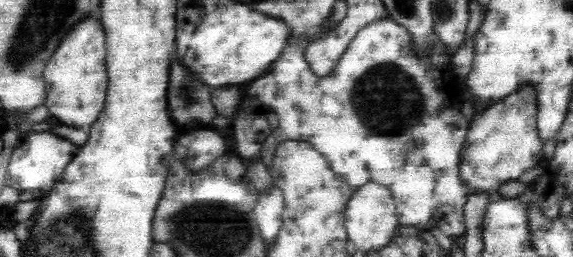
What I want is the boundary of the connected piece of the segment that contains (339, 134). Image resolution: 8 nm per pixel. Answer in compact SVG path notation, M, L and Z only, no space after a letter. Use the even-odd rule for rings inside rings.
M391 18L377 20L359 29L331 72L319 77L313 74L304 59L303 39L289 36L279 56L270 64L269 72L263 73L249 84L249 94L264 107L271 108L279 117L279 127L266 139L259 159L269 168L273 150L281 142L295 140L309 143L323 155L328 168L349 187L357 188L367 182L375 182L389 189L395 201L399 226L415 227L423 232L437 228L449 239L457 239L465 234L463 208L471 194L471 188L462 178L459 159L469 131L469 122L460 112L458 100L455 102L455 94L458 96L464 89L455 76L450 74L451 90L447 92L451 96L443 92L447 84L443 86L441 74L435 72L437 66L433 66L427 56L427 52L435 50L434 35L433 44L428 49L417 47L411 40L415 40L415 37L402 24ZM325 96L331 96L333 102L341 104L341 112L337 118L323 114L321 100Z

